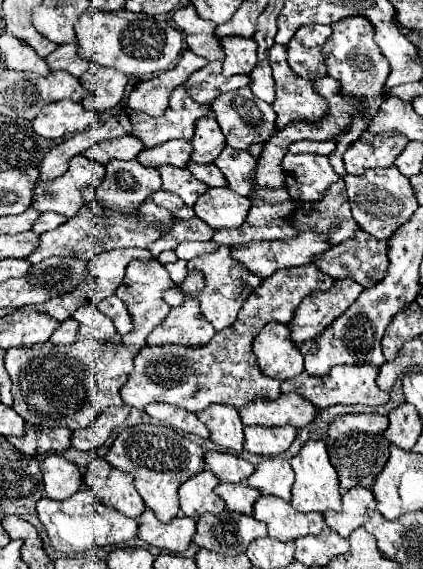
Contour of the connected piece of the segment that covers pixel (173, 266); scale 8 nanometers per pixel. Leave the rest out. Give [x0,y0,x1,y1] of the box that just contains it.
[164,259,188,285]

